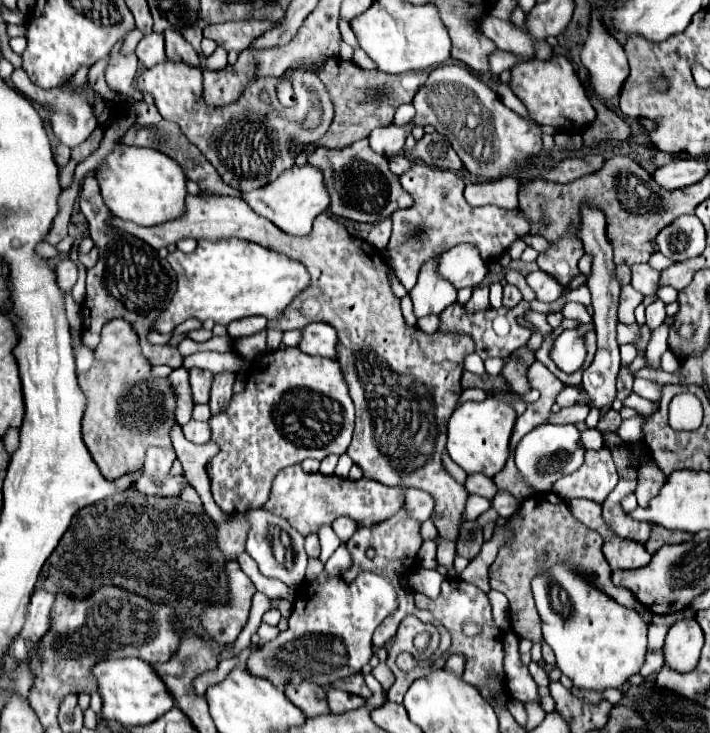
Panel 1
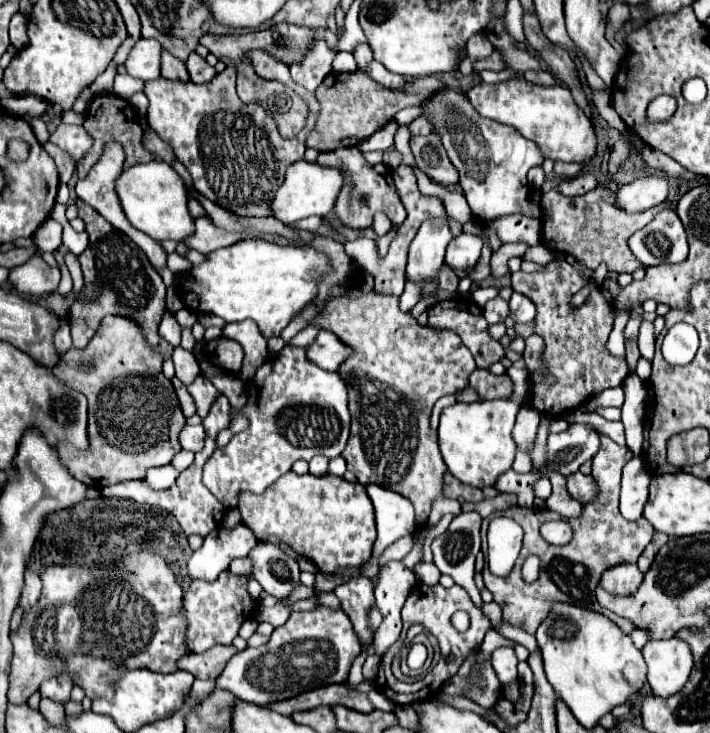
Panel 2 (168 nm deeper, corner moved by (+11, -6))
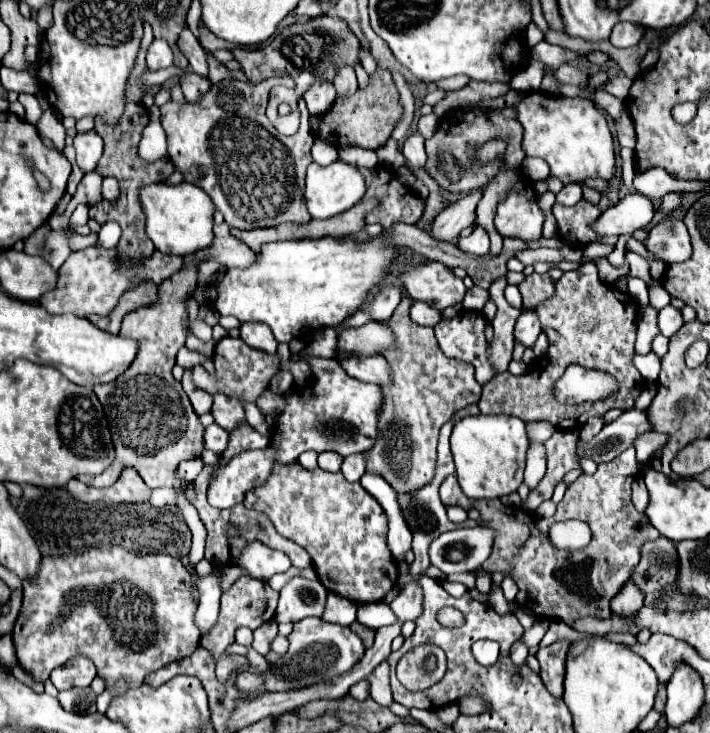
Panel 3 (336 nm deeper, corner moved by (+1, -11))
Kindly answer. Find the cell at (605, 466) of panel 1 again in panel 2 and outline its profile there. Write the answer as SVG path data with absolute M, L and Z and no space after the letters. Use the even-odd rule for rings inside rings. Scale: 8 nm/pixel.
M580 471L568 475L568 491L580 503L588 503L596 497L596 483L590 475L582 475Z

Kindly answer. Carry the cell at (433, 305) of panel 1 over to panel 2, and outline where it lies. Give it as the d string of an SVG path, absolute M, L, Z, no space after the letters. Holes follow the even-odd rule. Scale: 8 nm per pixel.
M434 217L434 219L426 219L420 225L414 241L410 243L406 275L408 279L426 279L424 295L436 293L438 289L434 275L438 267L442 267L444 263L444 253L450 239L452 239L452 231L448 221L442 217Z

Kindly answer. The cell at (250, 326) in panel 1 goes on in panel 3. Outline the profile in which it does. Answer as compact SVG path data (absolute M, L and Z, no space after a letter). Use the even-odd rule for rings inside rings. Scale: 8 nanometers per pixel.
M254 322L242 324L240 338L256 350L262 350L266 354L276 354L278 342L274 340L274 334L270 332L270 328L266 328L266 324L254 324Z

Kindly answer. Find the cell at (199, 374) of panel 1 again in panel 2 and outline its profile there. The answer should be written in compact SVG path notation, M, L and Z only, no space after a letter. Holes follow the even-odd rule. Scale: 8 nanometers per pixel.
M200 375L192 385L188 385L188 391L190 391L190 395L192 395L194 401L196 401L198 415L204 419L204 417L208 415L212 403L214 403L214 399L220 395L218 389L216 389L208 379L204 379L204 377Z

